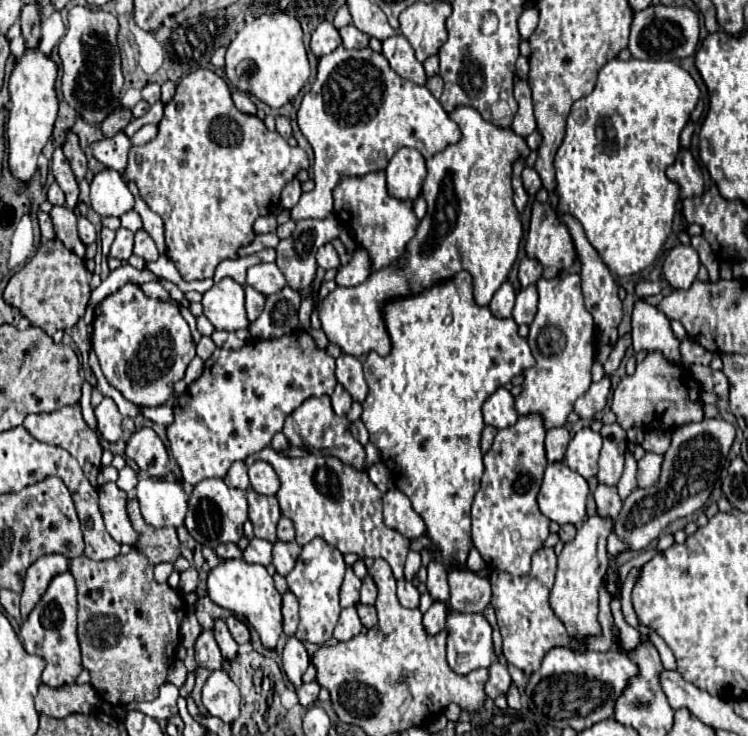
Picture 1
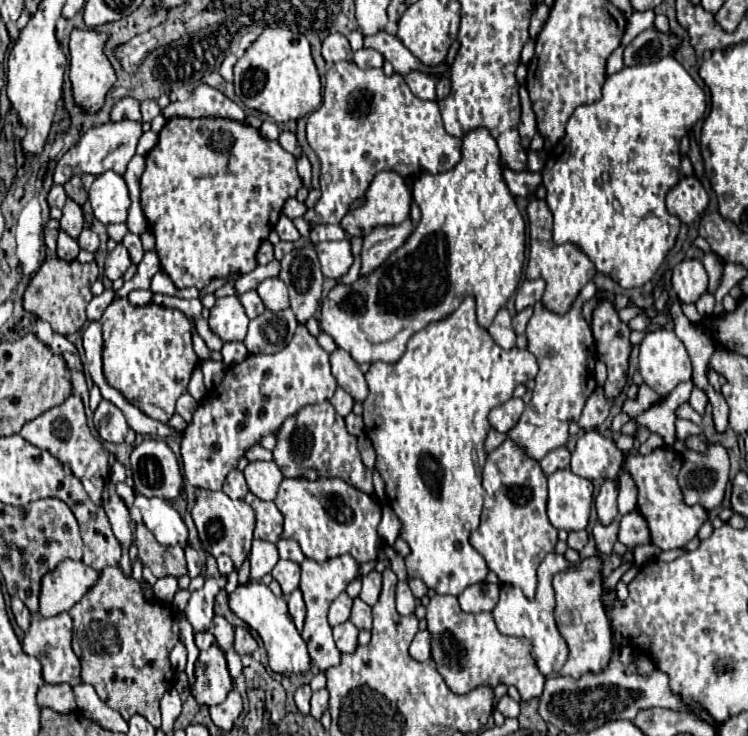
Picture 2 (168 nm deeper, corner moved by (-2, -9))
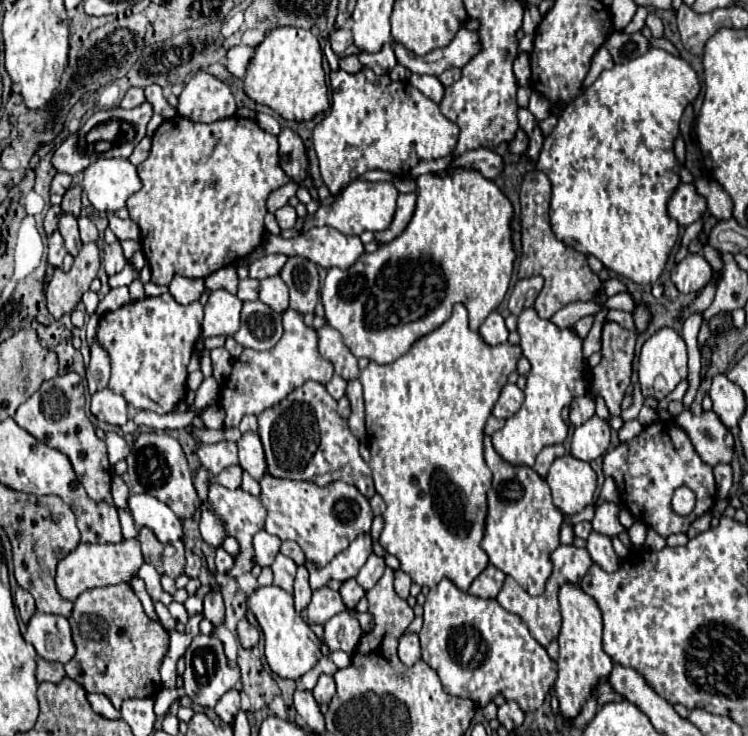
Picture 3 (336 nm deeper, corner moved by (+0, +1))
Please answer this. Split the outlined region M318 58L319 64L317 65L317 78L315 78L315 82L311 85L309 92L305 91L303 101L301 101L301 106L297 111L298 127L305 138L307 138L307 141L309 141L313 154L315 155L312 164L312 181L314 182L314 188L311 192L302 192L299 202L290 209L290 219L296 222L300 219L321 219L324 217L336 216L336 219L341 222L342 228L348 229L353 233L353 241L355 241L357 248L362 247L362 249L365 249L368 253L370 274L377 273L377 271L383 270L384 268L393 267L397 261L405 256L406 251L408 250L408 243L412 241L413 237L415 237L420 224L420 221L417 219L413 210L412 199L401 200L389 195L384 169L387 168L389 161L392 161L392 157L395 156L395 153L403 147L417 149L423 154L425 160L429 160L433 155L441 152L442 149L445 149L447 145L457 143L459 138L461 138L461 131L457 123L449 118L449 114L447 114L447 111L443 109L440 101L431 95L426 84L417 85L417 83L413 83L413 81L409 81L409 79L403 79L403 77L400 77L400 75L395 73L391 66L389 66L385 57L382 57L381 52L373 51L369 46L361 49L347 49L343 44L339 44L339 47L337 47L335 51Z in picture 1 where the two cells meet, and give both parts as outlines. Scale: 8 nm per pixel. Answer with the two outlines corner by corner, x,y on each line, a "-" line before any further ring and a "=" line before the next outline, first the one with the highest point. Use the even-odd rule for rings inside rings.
343,44
319,58
317,65
317,78
311,85
309,92
305,91
303,101
297,111
298,127
309,141
313,154
314,188
311,192
302,192
299,202
291,208
291,220
321,219
332,217
332,192
343,176
363,176
369,172
384,170
395,153
403,147
411,147
420,151
425,160
445,149
447,145
457,143
461,138
461,131
447,111
443,109
440,101
435,99
427,89
426,84
417,85
409,79
400,77
385,59
381,52
371,47
361,49
347,49
=
384,170
369,172
363,176
341,177
337,186
334,186
332,199
334,216
341,222
342,228
353,233
353,241
355,241
357,248
362,247
368,253
370,274
393,267
397,261
405,256
408,243
415,237
420,221
414,213
412,199
401,200
389,195

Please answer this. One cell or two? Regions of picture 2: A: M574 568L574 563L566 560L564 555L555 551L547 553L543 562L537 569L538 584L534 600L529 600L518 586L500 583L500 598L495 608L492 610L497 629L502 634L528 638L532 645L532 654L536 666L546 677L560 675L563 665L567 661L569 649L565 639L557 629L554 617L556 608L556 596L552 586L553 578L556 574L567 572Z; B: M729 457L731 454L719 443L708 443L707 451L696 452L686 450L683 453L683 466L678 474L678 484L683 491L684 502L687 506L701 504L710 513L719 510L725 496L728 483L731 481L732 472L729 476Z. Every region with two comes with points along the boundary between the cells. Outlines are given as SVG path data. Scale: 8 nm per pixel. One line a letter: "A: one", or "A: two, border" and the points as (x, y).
A: one
B: one

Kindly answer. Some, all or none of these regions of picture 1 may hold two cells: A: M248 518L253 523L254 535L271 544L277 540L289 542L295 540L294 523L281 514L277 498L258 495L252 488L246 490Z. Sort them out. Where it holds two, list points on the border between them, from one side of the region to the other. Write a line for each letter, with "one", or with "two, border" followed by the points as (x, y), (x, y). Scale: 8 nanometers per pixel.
A: two, border (281, 514), (275, 527), (275, 534), (278, 539)

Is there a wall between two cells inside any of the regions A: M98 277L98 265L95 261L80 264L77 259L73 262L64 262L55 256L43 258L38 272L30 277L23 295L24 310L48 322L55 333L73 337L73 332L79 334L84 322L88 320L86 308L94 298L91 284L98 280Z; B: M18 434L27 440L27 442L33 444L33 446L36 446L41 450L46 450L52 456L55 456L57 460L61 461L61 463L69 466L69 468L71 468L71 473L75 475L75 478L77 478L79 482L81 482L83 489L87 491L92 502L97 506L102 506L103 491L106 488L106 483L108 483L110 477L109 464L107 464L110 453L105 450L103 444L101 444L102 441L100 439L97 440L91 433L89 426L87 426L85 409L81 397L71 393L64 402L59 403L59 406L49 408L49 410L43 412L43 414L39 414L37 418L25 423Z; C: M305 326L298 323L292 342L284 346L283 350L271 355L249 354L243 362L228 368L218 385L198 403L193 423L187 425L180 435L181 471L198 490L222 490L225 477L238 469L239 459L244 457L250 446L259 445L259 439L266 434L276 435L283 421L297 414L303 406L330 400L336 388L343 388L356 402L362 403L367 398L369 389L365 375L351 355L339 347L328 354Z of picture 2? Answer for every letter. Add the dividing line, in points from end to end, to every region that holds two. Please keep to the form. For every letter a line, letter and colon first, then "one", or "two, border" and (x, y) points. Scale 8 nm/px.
A: one
B: one
C: two, border (329, 354), (328, 360), (332, 376), (338, 386)

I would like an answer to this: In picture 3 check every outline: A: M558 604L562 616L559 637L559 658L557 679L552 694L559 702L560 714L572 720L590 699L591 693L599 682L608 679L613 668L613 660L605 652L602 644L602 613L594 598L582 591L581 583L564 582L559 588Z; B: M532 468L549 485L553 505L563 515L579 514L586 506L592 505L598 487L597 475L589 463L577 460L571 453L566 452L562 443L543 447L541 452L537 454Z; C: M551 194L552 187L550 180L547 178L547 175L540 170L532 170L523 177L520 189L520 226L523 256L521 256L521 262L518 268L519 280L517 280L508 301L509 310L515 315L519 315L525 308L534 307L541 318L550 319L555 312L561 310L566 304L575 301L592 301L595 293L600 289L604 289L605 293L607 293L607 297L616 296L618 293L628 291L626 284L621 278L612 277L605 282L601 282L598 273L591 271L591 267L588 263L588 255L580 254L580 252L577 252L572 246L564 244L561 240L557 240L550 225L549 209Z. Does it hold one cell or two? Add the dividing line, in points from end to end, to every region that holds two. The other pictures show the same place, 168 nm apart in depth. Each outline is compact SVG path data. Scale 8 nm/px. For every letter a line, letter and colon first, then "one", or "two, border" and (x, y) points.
A: one
B: two, border (567, 453), (560, 455), (550, 464), (544, 478)
C: two, border (519, 279), (534, 274), (538, 274), (543, 279), (542, 287), (534, 299), (534, 306)

